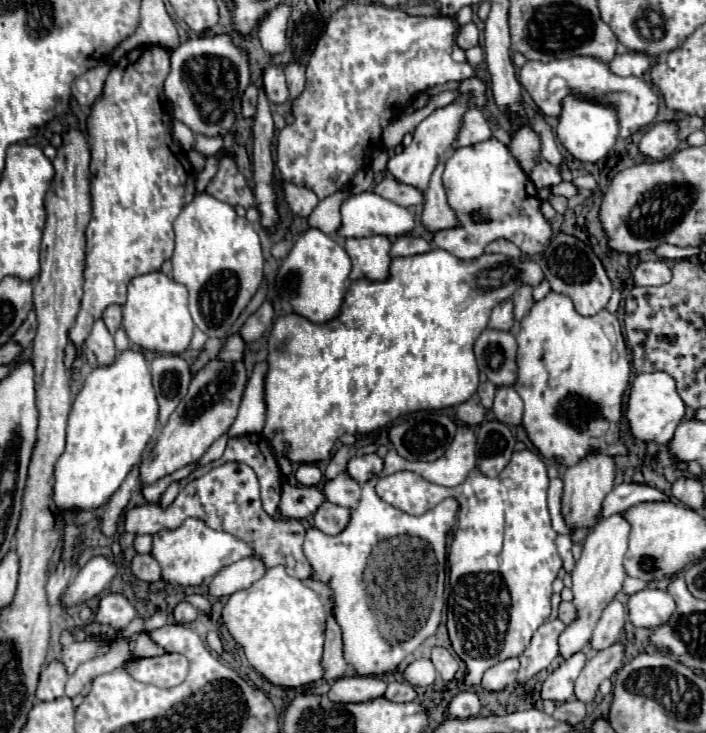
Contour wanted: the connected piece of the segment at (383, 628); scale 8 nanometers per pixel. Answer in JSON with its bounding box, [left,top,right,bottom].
[304,477,458,677]

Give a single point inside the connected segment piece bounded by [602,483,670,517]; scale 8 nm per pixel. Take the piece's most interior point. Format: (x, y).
(625, 495)

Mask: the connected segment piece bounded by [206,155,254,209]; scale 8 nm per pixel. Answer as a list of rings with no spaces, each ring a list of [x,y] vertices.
[[[230,155],[222,157],[218,173],[208,183],[206,193],[210,193],[212,197],[216,197],[220,201],[230,203],[230,205],[242,205],[246,209],[250,205],[254,205],[254,195]]]

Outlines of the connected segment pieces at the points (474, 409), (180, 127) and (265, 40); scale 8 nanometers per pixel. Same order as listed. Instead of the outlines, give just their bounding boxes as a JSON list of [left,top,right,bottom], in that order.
[[456,395,484,425],[172,121,194,151],[258,3,290,55]]

